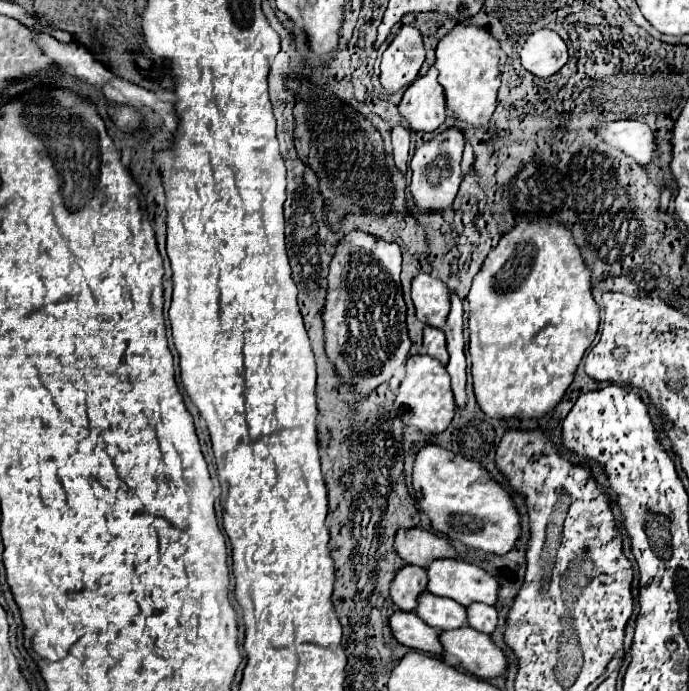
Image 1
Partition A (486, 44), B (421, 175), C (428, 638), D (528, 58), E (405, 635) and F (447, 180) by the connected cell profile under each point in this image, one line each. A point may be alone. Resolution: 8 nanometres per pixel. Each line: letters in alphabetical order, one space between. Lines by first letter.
A
B F
C E
D

